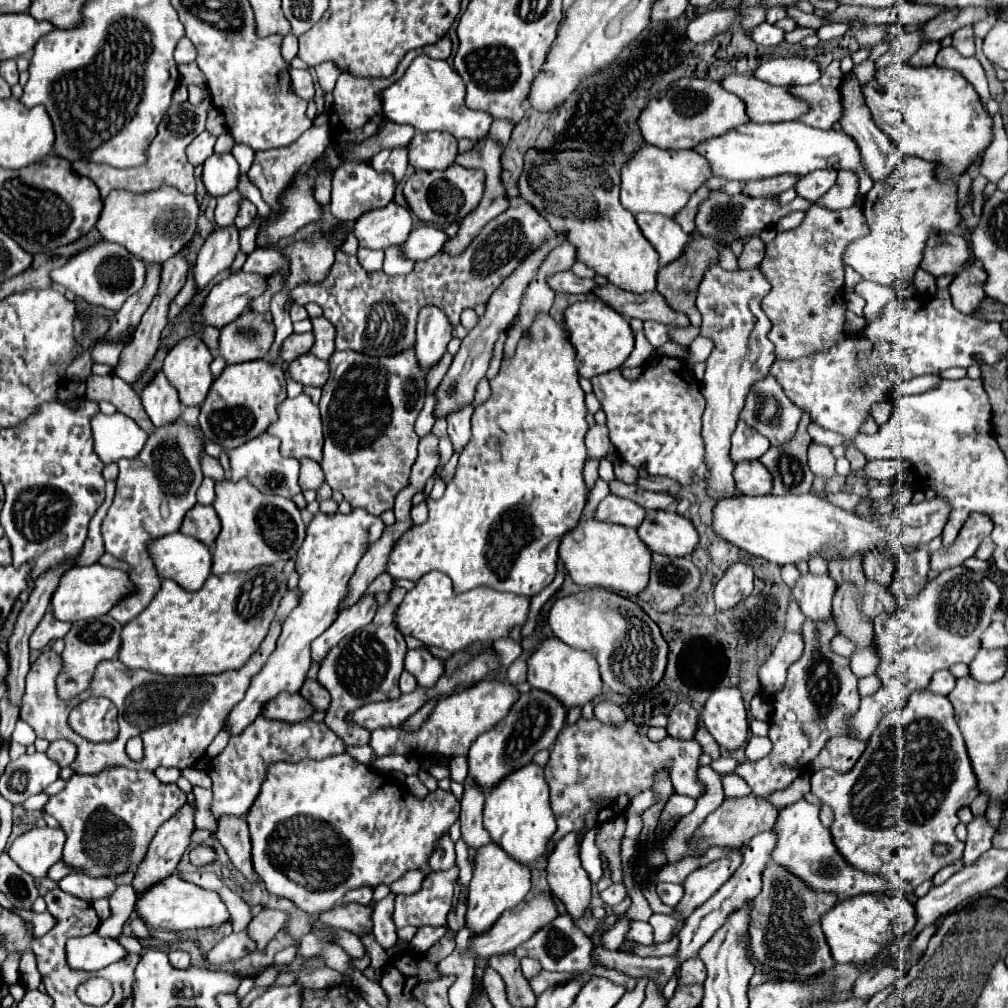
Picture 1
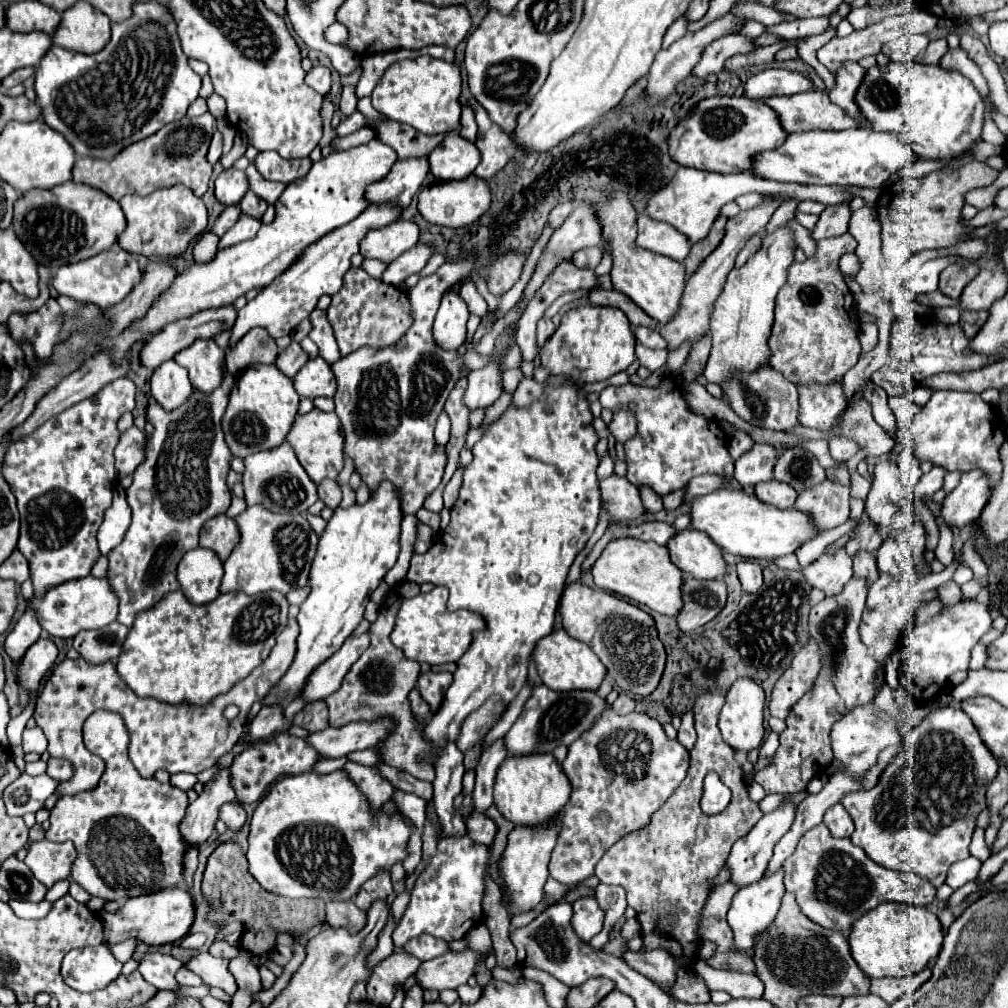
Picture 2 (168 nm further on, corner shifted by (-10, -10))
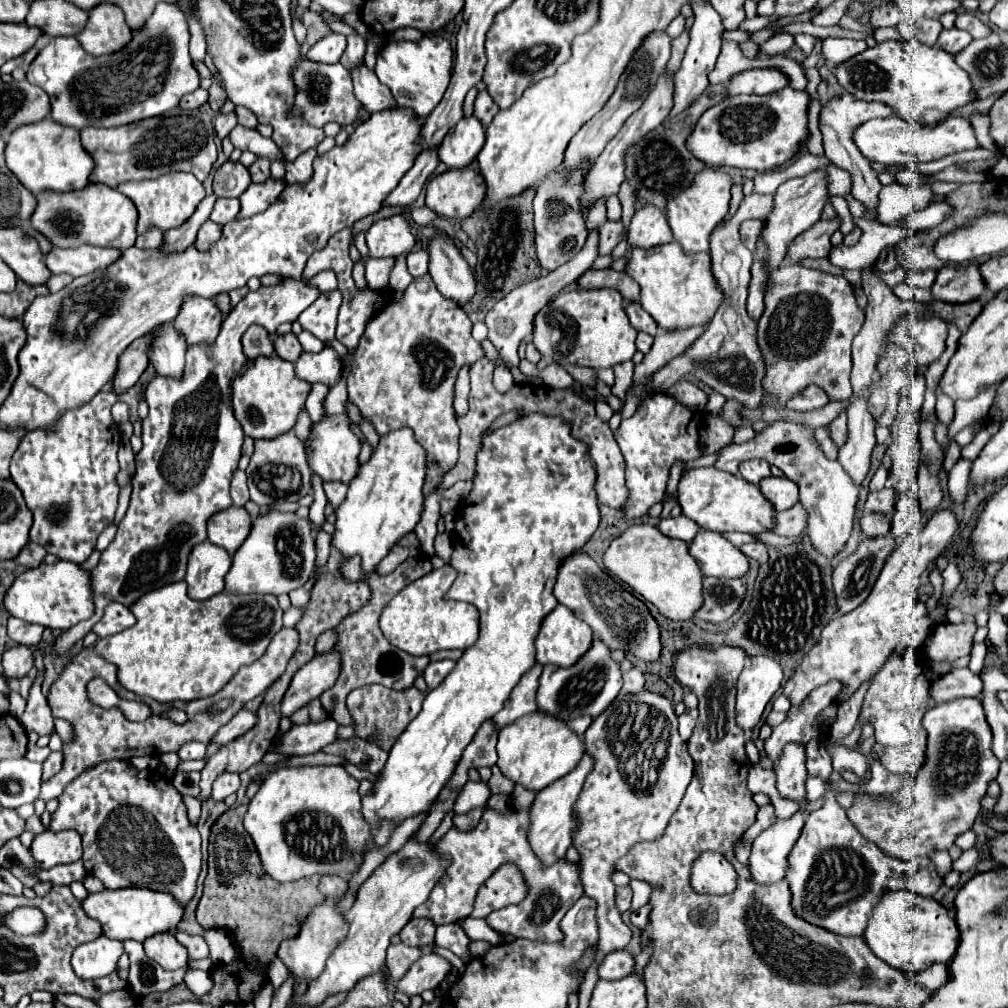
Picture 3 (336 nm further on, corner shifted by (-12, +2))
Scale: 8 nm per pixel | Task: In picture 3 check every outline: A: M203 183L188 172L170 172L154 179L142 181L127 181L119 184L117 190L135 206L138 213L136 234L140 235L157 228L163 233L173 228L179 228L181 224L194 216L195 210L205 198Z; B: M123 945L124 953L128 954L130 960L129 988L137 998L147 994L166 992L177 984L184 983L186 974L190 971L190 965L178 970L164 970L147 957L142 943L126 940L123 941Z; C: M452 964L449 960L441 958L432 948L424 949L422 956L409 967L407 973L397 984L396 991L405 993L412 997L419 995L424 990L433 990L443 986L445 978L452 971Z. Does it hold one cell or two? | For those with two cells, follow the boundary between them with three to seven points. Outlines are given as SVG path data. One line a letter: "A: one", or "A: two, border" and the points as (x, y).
A: one
B: one
C: one

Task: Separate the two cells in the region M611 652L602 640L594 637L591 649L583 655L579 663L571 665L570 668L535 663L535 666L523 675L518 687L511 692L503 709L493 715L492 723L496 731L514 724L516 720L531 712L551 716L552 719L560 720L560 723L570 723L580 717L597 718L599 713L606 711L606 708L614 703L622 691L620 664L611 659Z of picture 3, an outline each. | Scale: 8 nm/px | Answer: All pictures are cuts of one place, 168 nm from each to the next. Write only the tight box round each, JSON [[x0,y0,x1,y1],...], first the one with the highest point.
[[536,637,623,723],[492,663,543,731]]

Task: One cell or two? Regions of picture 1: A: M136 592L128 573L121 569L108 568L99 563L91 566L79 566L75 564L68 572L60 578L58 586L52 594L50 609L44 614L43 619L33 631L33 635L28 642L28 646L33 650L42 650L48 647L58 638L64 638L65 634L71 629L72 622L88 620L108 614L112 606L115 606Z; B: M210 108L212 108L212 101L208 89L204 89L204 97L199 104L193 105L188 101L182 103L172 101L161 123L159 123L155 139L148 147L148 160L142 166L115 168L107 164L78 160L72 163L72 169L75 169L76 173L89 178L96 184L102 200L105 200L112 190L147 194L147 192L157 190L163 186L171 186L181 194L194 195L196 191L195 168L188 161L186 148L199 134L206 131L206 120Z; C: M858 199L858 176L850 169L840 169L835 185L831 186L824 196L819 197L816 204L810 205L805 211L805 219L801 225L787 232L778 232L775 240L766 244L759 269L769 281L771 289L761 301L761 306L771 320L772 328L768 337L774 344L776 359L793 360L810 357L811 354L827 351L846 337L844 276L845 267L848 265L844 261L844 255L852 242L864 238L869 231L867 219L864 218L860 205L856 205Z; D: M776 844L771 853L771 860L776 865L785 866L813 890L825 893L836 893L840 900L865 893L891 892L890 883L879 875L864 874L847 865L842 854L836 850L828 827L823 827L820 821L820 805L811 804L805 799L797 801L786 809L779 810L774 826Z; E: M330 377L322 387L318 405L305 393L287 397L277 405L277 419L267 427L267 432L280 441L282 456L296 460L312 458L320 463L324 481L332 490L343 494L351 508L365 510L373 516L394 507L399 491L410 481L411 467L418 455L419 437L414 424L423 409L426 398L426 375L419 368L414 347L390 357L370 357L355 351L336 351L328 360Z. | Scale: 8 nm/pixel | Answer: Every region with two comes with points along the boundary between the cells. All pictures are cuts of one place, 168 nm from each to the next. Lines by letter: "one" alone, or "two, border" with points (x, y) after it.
A: two, border (51, 608), (51, 612), (56, 618), (67, 620), (71, 623)
B: one
C: two, border (816, 203), (830, 209), (855, 205)
D: one
E: two, border (318, 405), (323, 437), (320, 462)

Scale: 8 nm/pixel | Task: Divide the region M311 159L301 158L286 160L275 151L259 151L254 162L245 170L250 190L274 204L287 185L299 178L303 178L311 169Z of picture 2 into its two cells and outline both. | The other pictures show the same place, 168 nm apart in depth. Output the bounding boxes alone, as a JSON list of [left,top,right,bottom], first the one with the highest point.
[[253,151,311,184],[245,163,287,205]]

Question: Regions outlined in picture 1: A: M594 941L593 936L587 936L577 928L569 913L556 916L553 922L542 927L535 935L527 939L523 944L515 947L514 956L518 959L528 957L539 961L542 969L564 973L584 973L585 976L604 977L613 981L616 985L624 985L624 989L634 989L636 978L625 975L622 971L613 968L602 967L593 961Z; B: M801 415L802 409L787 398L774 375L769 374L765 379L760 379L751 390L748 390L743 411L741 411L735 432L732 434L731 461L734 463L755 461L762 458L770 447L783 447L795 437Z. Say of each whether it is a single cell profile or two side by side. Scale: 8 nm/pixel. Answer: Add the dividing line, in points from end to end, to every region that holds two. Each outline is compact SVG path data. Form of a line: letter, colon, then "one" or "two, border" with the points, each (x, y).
A: one
B: two, border (739, 419), (743, 419), (749, 425), (752, 425), (768, 440), (770, 446)

